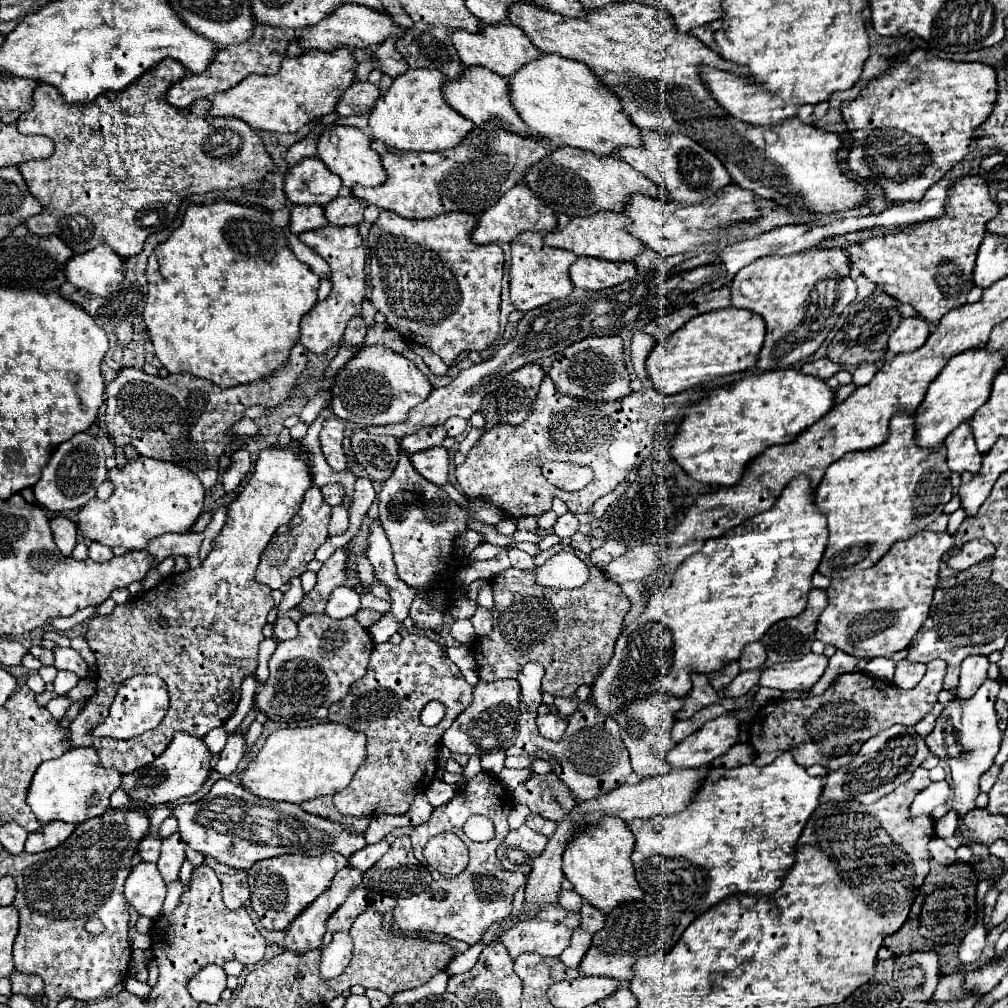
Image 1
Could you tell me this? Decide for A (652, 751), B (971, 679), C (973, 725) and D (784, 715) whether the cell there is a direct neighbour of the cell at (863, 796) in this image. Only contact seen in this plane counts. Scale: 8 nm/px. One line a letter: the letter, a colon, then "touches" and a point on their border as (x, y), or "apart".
A: apart
B: apart
C: touches (927, 746)
D: touches (867, 739)

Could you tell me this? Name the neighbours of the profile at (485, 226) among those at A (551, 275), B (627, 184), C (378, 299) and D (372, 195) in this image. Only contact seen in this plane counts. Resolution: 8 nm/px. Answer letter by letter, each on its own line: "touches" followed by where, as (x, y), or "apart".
A: touches (527, 231)
B: touches (540, 198)
C: touches (479, 243)
D: touches (500, 198)

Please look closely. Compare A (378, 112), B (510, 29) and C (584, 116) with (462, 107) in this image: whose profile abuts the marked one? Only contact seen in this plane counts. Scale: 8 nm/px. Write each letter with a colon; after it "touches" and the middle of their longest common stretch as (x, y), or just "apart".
A: touches (455, 109)
B: touches (488, 69)
C: touches (517, 109)

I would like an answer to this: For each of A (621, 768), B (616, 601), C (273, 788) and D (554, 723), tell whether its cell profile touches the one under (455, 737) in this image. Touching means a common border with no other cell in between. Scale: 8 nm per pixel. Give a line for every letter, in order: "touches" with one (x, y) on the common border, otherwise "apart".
A: touches (517, 733)
B: touches (498, 679)
C: apart
D: apart

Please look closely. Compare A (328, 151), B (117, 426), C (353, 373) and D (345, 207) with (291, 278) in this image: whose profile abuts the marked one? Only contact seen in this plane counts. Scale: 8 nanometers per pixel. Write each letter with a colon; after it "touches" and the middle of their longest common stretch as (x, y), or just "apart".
A: apart
B: touches (212, 381)
C: apart
D: apart

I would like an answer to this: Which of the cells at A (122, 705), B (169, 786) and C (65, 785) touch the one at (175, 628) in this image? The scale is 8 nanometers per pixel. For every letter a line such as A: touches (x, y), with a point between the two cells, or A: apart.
A: touches (114, 698)
B: touches (165, 749)
C: touches (98, 758)

